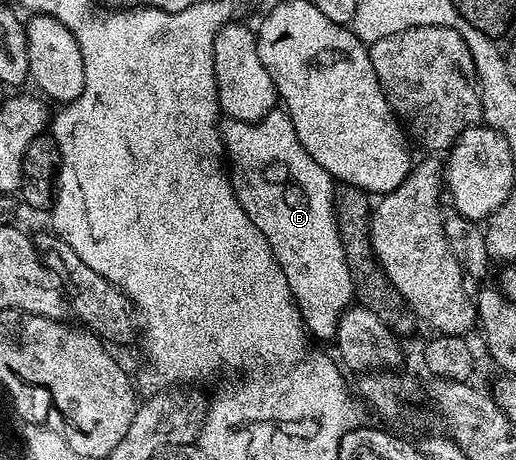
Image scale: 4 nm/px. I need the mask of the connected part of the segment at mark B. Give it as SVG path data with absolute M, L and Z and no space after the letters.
M276 107L259 121L227 120L220 132L236 199L268 239L268 247L272 247L284 279L288 279L307 334L333 342L342 313L355 300L352 275L334 218L335 182L304 151L285 108Z

